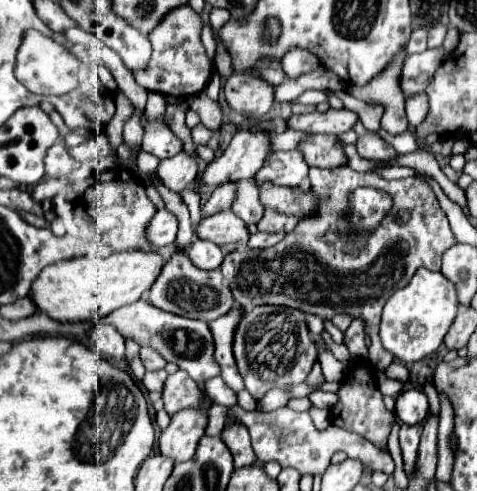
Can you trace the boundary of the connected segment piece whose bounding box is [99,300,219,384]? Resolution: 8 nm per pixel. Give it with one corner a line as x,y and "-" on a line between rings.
137,300
135,304
127,304
127,306
111,312
109,316
101,318
99,322
115,324
115,328
119,328
123,338
131,336
131,340
135,340
139,346
151,344
151,348
155,348
155,352
159,352
167,362
179,364
179,368
185,370
199,384
203,384
207,378
219,376
219,366
213,360
213,338
203,320
191,320
191,318
167,314
167,312
147,304
145,300

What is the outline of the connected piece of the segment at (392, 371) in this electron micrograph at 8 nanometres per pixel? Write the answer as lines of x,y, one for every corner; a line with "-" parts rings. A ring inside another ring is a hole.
393,362
393,364
385,370
385,374
387,374
389,378
401,380
403,384
409,382
409,370
407,370
407,366
403,366
403,364
399,364
399,362

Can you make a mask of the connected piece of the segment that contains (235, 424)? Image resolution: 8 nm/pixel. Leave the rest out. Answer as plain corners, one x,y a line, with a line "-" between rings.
227,418
225,428
221,432
221,440
231,450
233,458
235,458
235,468
251,466
255,462
255,452
251,448
251,440
249,440
247,426
245,424
239,424
239,420

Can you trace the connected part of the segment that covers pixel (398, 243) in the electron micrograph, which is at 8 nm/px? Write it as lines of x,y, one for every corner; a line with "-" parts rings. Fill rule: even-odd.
339,166
339,168
311,168
309,170
309,180
311,180
311,190
321,198
319,214
313,218
301,220
293,232
289,232
279,244
267,250
235,250
225,256
221,264
223,278
229,282
231,294
235,296
235,302
243,308
255,308
263,304
275,304
275,306
287,306
287,308
299,308
303,312
311,312
317,316
331,318
335,314
351,314
353,318
363,318
365,320
365,332
373,338
373,343
368,350
369,362
375,370
385,370
391,362
393,356
385,350
379,342
379,318
385,302
389,296
407,286
417,268
427,268
427,270
439,270
441,266
441,254
451,248
457,240
449,228
449,220
445,212
441,210
433,190
421,182
419,178
403,178
403,180
383,180
377,174
359,174
351,170
349,166
-
357,186
369,186
377,190
385,190
387,194
393,196
393,210
391,216
383,222
383,226
377,228
377,232
367,238
367,242
333,242
335,238
341,236
341,226
343,218
341,214
347,208
347,196
357,188
-
401,212
409,214
407,222
399,222

